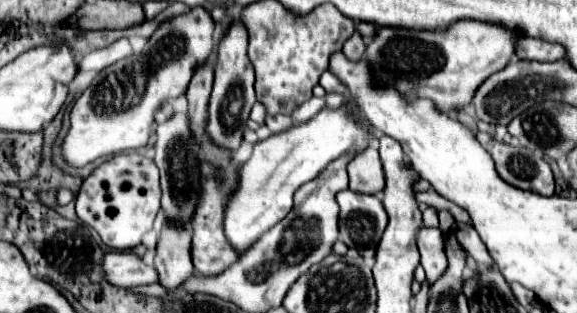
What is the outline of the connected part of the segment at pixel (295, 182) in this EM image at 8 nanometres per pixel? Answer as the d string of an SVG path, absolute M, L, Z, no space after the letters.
M353 99L341 109L323 109L307 123L299 123L285 133L271 135L259 141L253 149L253 155L243 163L239 171L239 189L229 199L225 211L225 235L233 247L243 253L245 247L253 245L273 223L279 223L285 213L293 207L293 193L307 181L315 179L317 173L325 169L327 163L343 155L345 151L363 151L369 139L375 139L375 133L357 125L349 113L357 109Z

